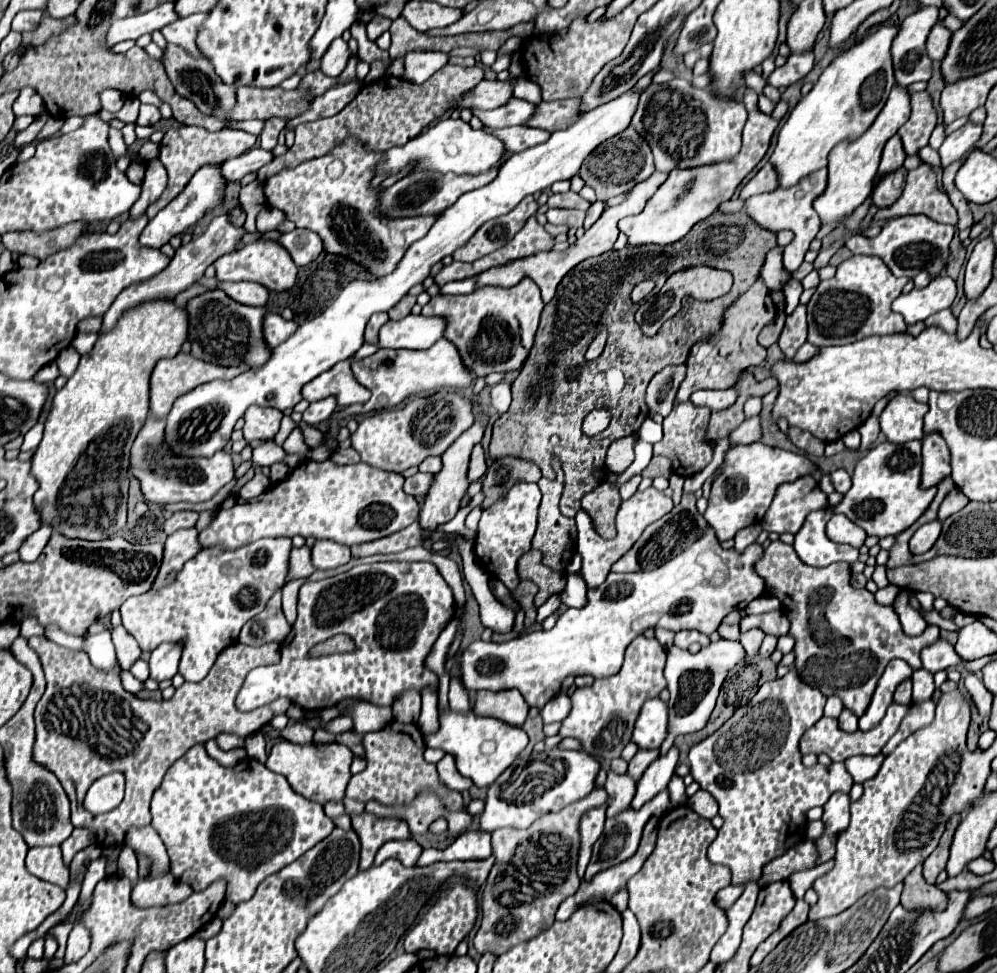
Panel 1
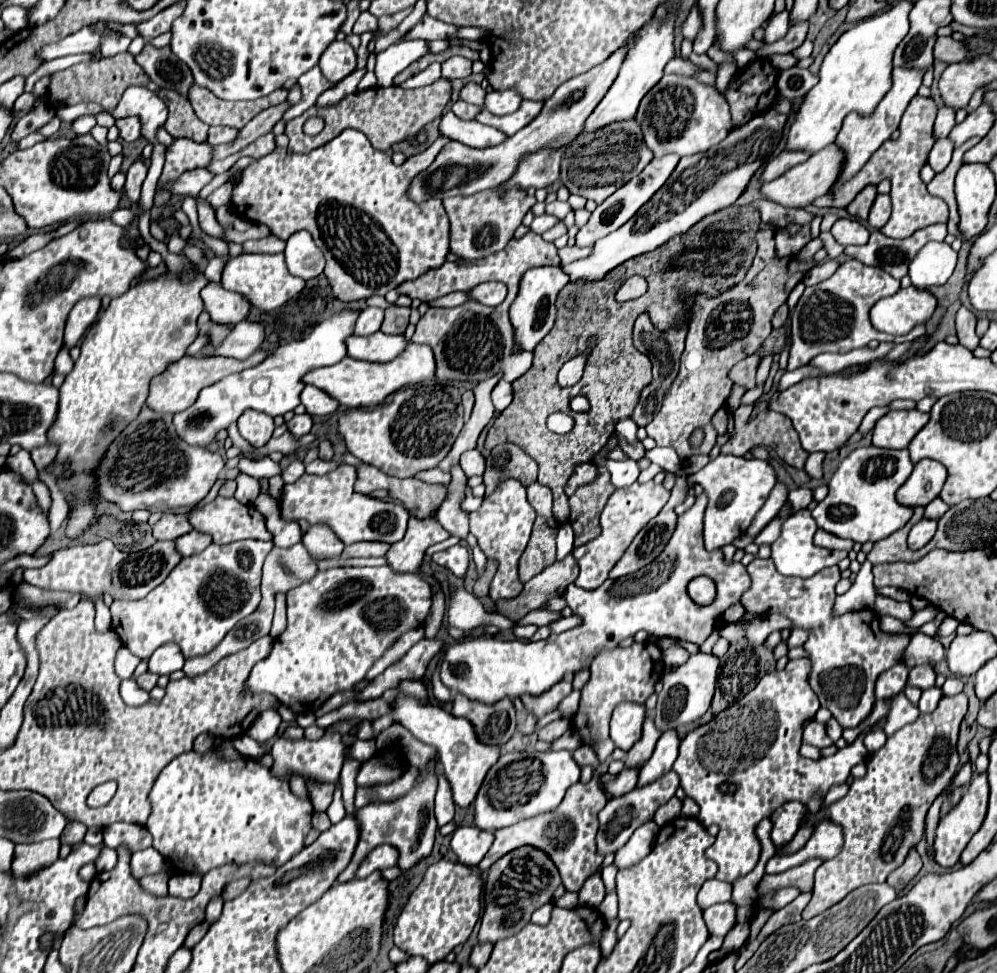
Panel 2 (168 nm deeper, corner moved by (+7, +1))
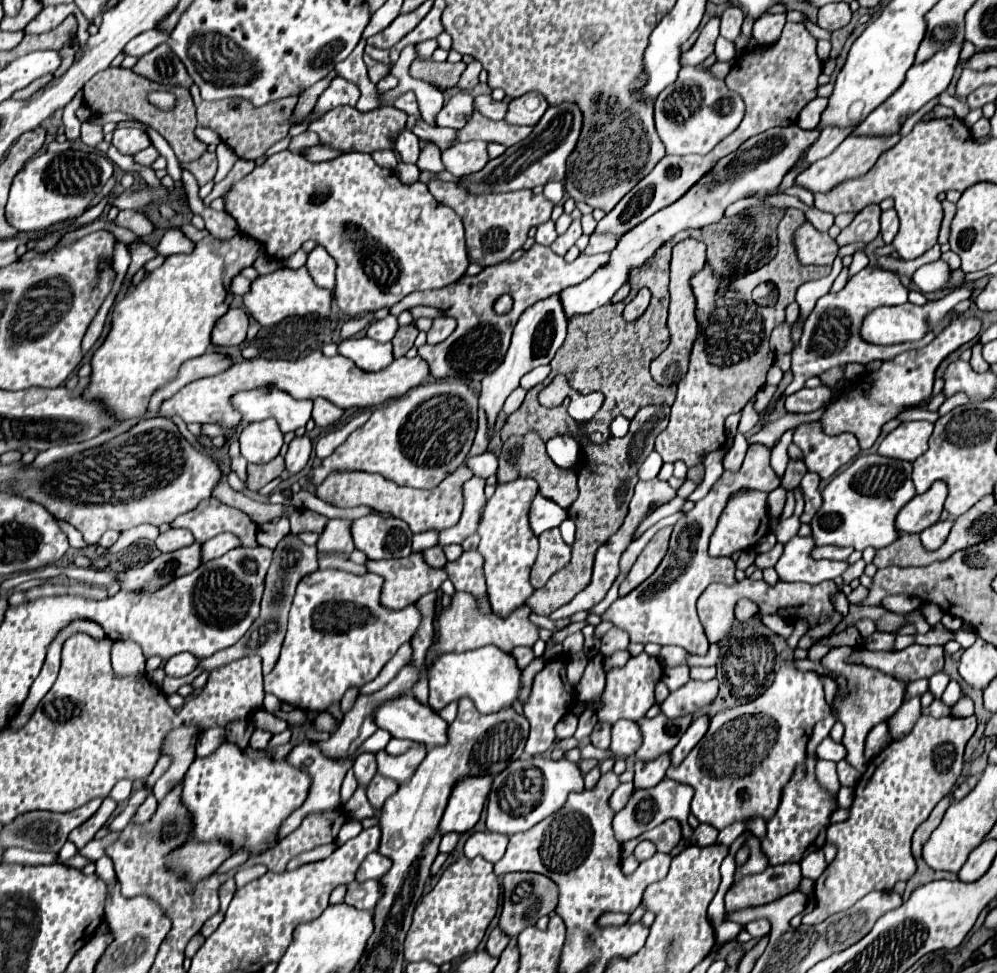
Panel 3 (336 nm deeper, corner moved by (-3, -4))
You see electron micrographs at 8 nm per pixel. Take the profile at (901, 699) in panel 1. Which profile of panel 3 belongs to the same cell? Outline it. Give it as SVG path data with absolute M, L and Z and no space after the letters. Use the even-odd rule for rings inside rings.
M943 671L937 673L937 675L933 675L933 677L929 679L929 691L935 695L935 699L939 699L939 697L943 695L947 683L949 683L949 675L943 673Z

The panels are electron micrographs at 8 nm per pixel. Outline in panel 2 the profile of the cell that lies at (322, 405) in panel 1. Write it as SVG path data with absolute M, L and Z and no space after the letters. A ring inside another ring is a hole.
M305 412L305 414L295 414L295 416L287 422L287 428L289 428L295 436L307 434L307 432L311 430L311 426L313 426L313 418L311 418L309 412Z

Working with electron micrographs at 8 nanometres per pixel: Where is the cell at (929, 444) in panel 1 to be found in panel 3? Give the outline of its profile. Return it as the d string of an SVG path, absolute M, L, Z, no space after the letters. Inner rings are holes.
M943 481L933 483L933 487L923 493L915 495L897 515L895 529L899 533L921 533L927 527L935 525L939 521L939 515L943 511L943 503L947 497L947 487Z

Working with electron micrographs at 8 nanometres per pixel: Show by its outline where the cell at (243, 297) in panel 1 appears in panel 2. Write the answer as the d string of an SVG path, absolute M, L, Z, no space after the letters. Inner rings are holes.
M209 282L201 290L201 298L205 310L211 314L211 320L219 324L237 324L243 318L247 318L251 310L251 302L245 296L229 292L217 282Z

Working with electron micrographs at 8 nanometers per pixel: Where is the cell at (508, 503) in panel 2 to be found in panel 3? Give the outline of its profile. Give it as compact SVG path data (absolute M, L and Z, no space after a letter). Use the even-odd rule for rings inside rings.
M515 479L511 483L497 483L493 497L487 501L483 523L479 525L481 545L479 553L485 557L485 581L487 595L495 615L507 617L521 607L533 593L529 583L529 571L537 557L537 537L529 527L529 507L537 495L535 479Z

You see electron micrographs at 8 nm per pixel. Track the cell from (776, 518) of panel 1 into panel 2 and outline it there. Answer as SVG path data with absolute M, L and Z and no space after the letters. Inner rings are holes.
M789 500L783 504L783 508L777 512L777 516L759 532L759 536L755 538L755 542L757 544L773 544L777 538L779 538L779 534L781 534L781 526L783 526L783 522L785 522L785 518L789 518L793 514L793 508L791 508L791 504L789 504Z

